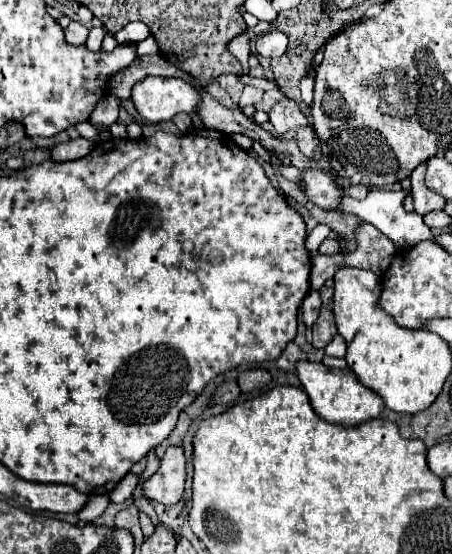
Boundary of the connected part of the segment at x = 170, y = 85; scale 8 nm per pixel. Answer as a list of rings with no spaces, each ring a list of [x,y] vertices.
[[[149,75],[133,85],[131,99],[141,117],[151,123],[159,123],[163,117],[171,119],[175,113],[183,111],[193,117],[195,127],[201,127],[201,121],[195,115],[199,95],[183,79]]]

